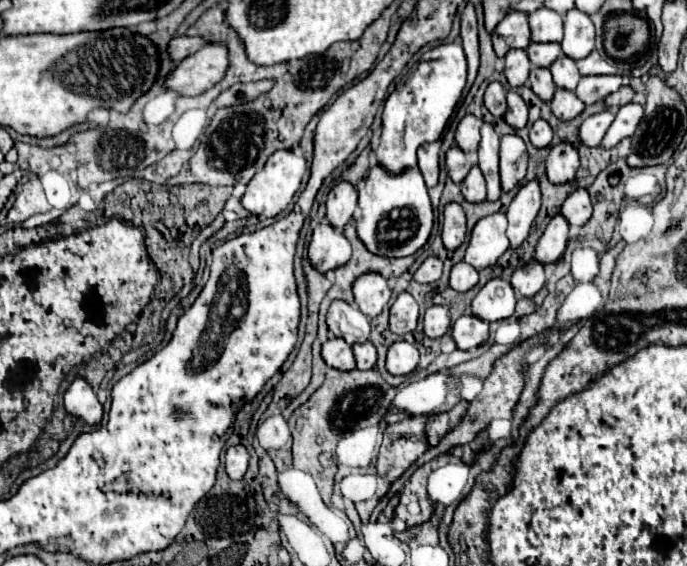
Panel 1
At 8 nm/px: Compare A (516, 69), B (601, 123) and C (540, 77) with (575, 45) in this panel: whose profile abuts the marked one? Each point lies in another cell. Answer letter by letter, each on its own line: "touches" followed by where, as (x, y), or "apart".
A: apart
B: apart
C: apart

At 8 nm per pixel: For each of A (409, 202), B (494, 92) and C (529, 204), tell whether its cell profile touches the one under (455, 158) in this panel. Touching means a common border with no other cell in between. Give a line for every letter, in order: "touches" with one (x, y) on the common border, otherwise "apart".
A: apart
B: apart
C: apart

